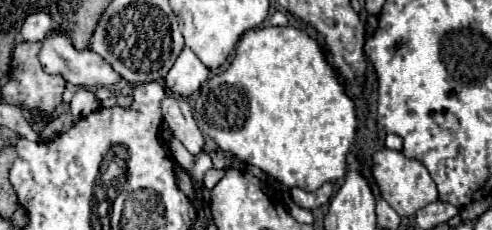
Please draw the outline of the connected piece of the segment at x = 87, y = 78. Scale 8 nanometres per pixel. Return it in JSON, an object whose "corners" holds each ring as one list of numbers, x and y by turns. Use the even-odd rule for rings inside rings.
{"corners":[[68,36,46,38,40,52,40,64,48,74,62,74,68,84,86,88,114,86,122,76,94,50,76,50]]}

